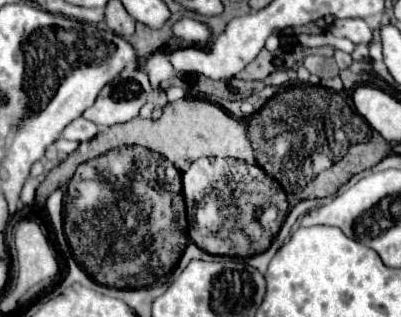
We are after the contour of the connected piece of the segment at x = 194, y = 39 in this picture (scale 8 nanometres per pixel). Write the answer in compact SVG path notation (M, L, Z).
M182 17L174 23L172 37L184 45L204 47L212 37L212 29L210 29L210 25L206 25L202 21L196 21L192 17Z

